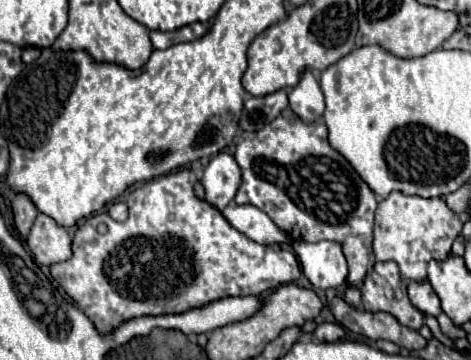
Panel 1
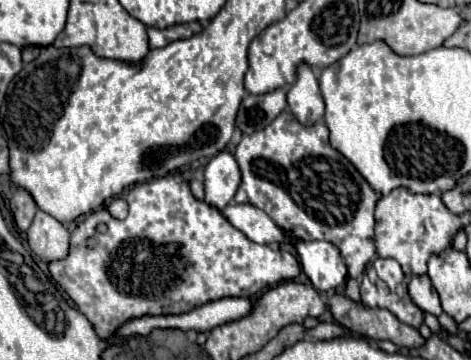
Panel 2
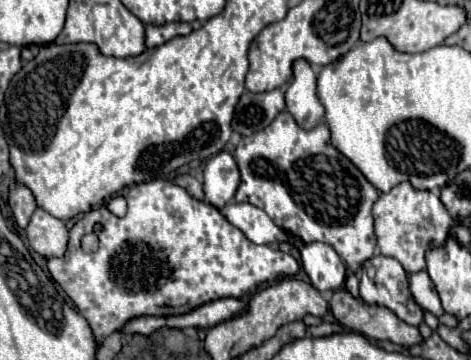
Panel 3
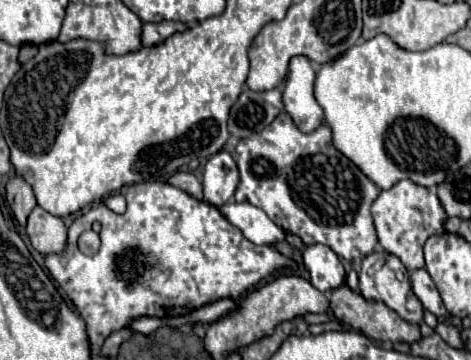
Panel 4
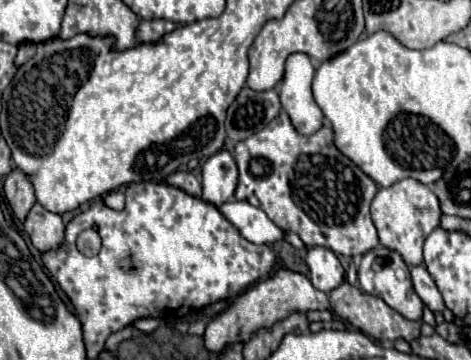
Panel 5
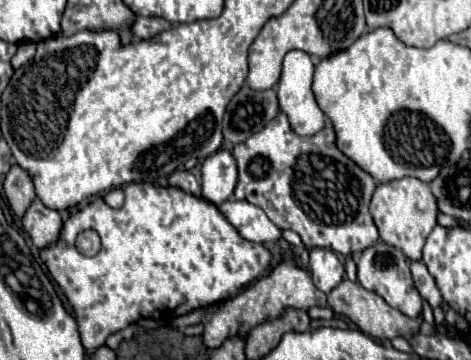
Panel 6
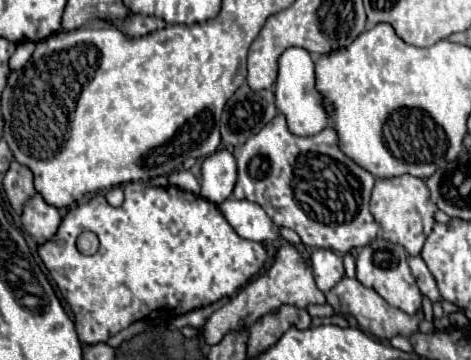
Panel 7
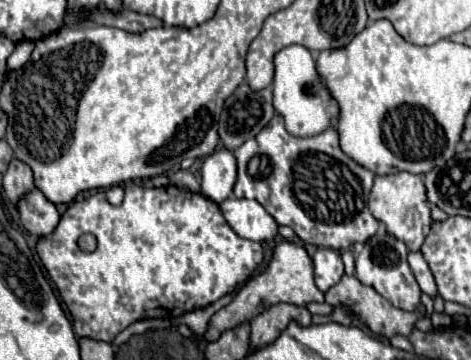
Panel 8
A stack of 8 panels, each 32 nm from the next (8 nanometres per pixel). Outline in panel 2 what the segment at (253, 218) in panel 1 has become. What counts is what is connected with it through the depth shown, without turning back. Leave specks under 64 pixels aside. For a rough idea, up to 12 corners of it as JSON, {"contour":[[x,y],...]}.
{"contour":[[252,204],[222,214],[256,244],[284,242],[284,230]]}

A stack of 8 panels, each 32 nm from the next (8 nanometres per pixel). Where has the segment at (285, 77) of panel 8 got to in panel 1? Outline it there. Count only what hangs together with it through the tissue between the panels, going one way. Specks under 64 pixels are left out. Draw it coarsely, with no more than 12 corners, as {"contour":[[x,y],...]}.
{"contour":[[310,70],[290,90],[292,112],[306,124],[324,114],[324,96]]}

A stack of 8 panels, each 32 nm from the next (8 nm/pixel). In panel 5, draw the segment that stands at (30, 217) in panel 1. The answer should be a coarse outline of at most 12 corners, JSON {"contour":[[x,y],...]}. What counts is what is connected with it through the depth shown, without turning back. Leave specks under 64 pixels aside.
{"contour":[[14,168],[4,194],[18,220],[36,202],[28,176]]}

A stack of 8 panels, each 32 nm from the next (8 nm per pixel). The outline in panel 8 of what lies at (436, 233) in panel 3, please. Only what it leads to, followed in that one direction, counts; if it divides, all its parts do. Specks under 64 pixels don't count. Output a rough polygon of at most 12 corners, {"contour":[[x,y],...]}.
{"contour":[[420,174],[374,176],[370,212],[420,250],[432,224]]}

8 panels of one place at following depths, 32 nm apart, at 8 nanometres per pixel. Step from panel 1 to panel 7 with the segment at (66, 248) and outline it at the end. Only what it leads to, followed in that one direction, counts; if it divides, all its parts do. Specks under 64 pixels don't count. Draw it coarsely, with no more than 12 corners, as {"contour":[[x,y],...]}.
{"contour":[[36,192],[22,226],[40,244],[56,234],[60,214]]}

